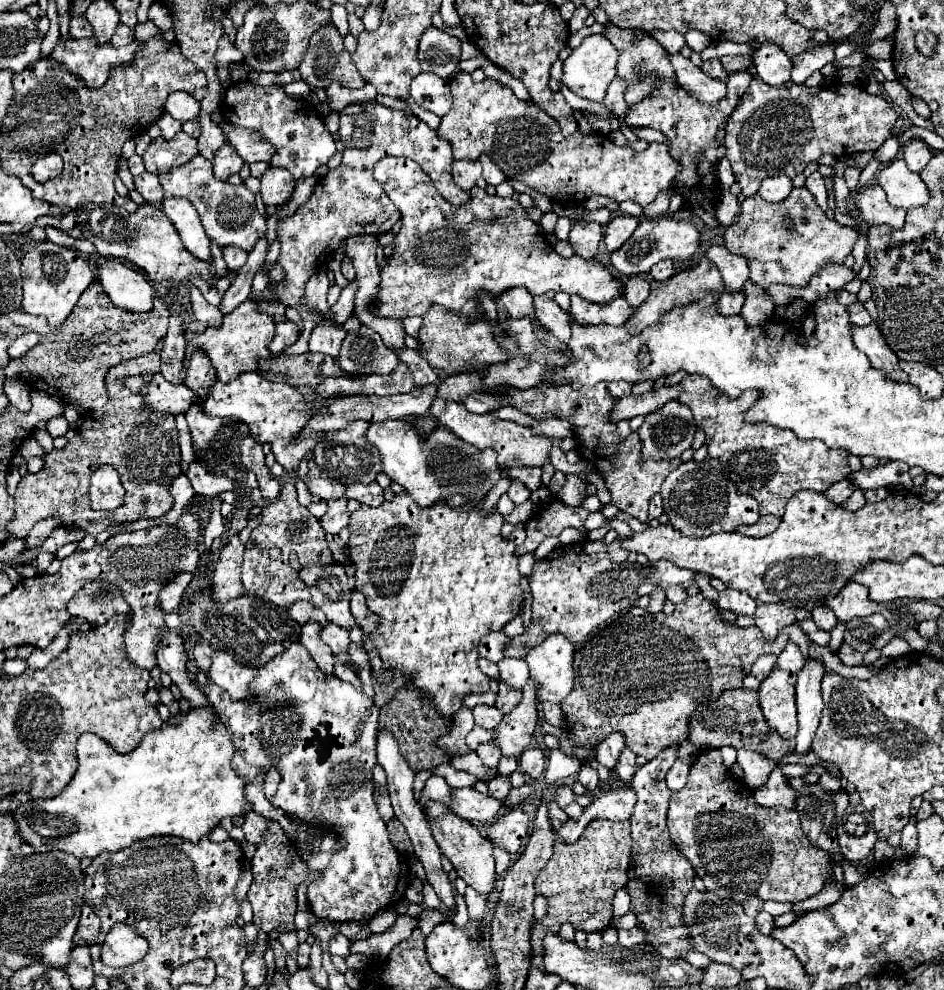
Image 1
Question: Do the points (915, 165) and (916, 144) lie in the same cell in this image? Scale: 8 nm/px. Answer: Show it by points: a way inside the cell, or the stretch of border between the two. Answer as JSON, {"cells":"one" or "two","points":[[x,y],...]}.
{"cells":"one","points":[[912,156]]}

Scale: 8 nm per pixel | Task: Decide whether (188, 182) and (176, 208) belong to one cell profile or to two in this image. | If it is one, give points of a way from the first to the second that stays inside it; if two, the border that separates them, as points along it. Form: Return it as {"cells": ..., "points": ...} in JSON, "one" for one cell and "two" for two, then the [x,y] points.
{"cells":"two","points":[[164,198],[184,197],[188,199],[195,208],[195,211],[197,211],[205,233],[211,241]]}

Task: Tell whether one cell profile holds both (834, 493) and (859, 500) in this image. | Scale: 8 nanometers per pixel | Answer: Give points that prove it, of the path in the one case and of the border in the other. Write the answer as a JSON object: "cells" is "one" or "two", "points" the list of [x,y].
{"cells":"two","points":[[843,506],[843,503],[847,502],[847,499],[849,499],[851,493],[853,493],[853,491],[856,491],[856,489]]}

